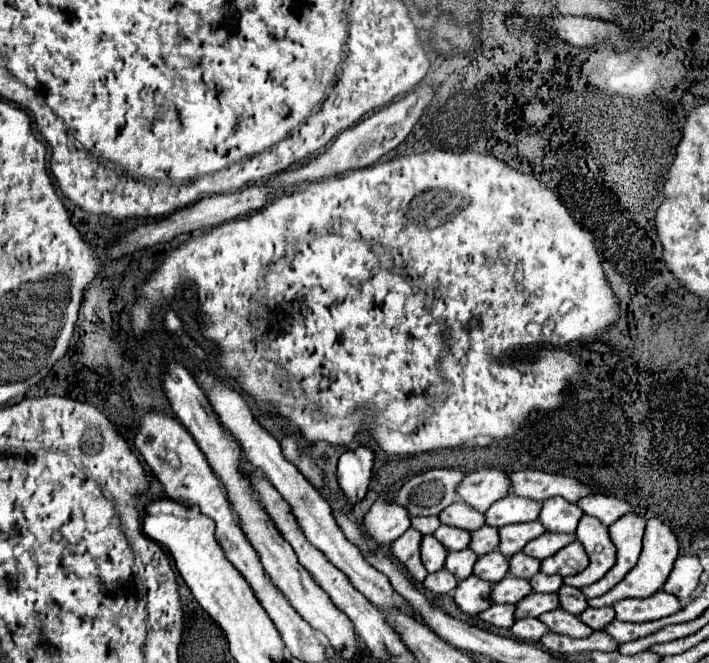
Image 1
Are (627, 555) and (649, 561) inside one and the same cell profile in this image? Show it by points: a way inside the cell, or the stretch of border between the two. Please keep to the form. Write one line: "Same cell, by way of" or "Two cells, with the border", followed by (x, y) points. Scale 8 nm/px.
Two cells, with the border (589, 600), (608, 593), (636, 566), (643, 549), (643, 538), (647, 520)

